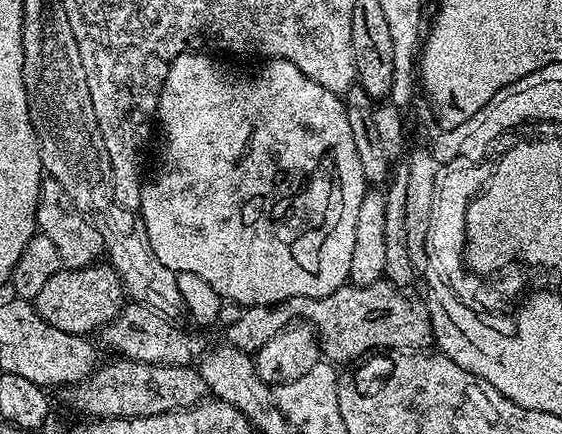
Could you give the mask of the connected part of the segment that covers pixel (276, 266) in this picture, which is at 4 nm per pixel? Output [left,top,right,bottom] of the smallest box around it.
[141,50,364,306]

